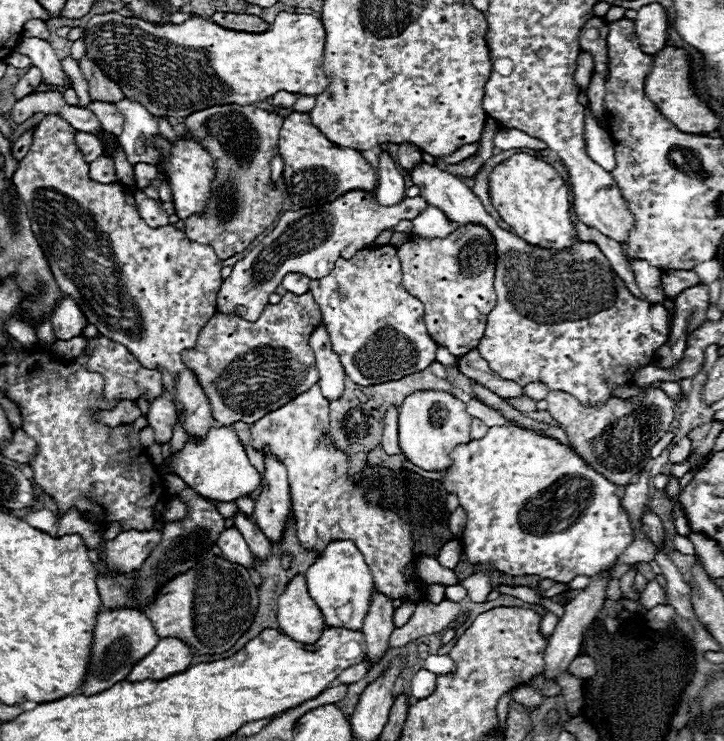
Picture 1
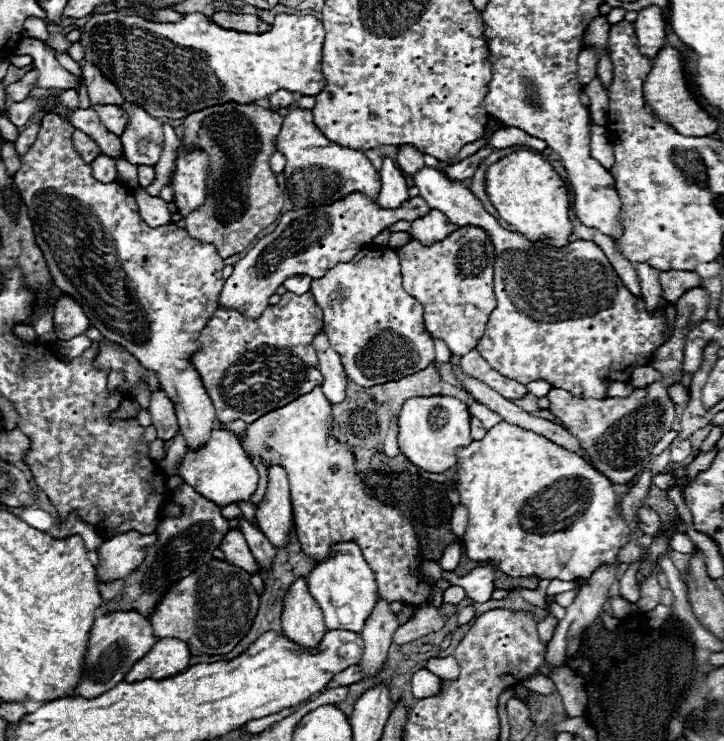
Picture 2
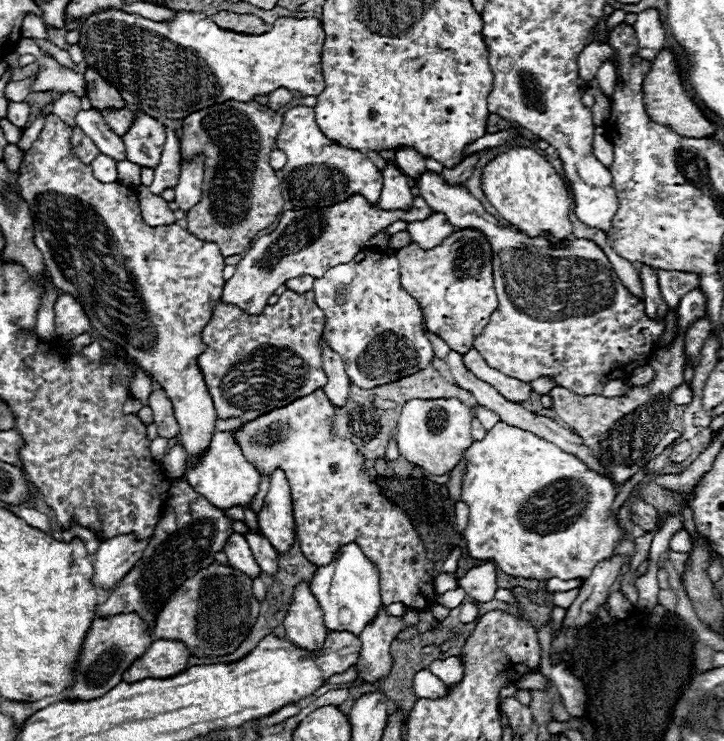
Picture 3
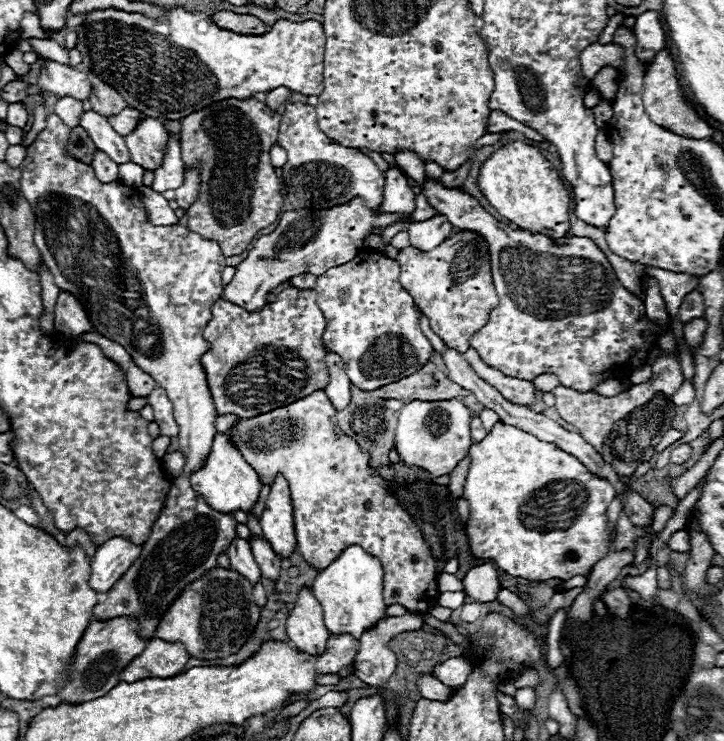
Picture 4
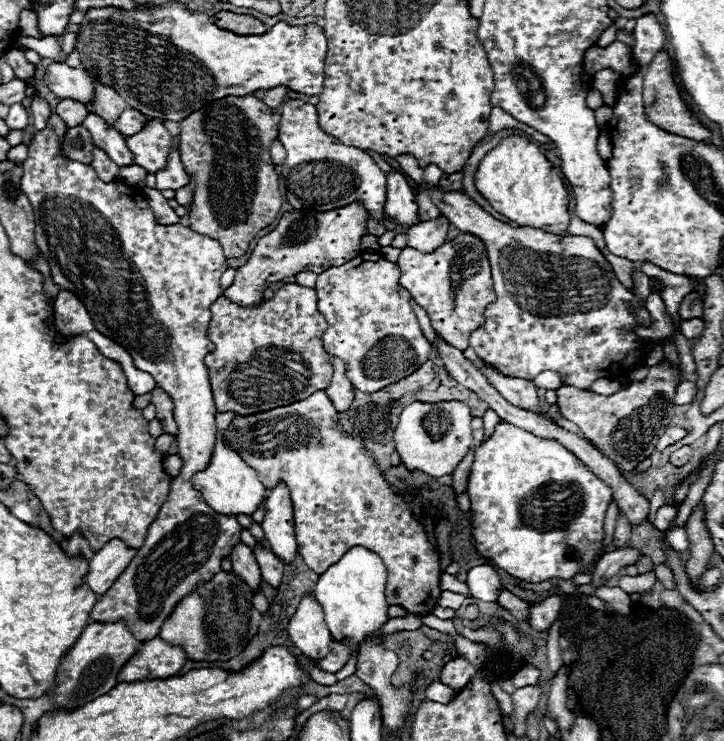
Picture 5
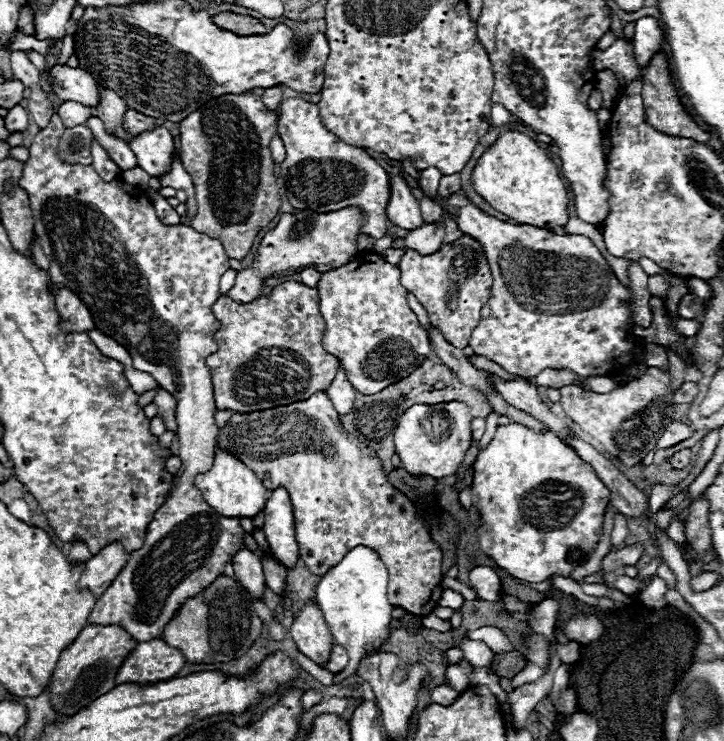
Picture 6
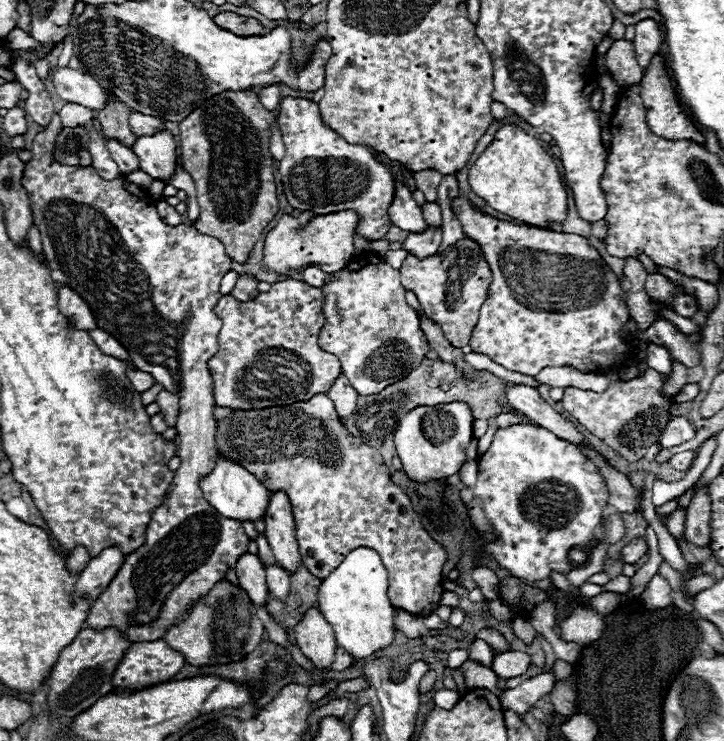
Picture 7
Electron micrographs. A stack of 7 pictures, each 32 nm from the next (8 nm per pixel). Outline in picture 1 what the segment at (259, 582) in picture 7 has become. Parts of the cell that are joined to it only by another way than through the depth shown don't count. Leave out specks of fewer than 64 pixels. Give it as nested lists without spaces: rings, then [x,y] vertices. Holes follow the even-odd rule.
[[[226,528],[224,532],[220,532],[216,544],[228,560],[234,560],[236,564],[242,564],[246,568],[252,566],[252,552],[236,528]]]

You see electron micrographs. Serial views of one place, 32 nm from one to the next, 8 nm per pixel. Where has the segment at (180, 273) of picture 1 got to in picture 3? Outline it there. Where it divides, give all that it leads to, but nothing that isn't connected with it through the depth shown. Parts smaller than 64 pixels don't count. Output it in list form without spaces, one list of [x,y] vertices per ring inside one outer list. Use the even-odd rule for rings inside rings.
[[[48,114],[38,140],[22,158],[16,182],[22,198],[30,206],[32,218],[36,220],[34,242],[44,256],[54,286],[72,294],[82,304],[92,328],[106,340],[126,348],[126,352],[138,360],[140,368],[150,372],[158,386],[174,398],[172,404],[180,426],[180,440],[188,454],[198,456],[210,444],[216,410],[196,364],[196,356],[206,348],[200,334],[212,318],[212,310],[222,294],[224,258],[214,242],[202,242],[176,224],[156,228],[148,226],[140,216],[136,192],[118,182],[102,184],[96,180],[92,168],[72,152],[70,136],[72,126],[62,122],[56,114]]]

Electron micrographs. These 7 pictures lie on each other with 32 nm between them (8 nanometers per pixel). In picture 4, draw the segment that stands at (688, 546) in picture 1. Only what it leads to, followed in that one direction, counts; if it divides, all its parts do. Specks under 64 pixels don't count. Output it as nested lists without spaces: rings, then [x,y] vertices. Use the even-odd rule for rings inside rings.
[[[686,530],[674,532],[674,534],[670,536],[670,540],[668,540],[668,546],[670,546],[670,550],[674,550],[674,552],[688,552],[688,550],[690,550],[690,536],[688,536],[688,532],[686,532]]]

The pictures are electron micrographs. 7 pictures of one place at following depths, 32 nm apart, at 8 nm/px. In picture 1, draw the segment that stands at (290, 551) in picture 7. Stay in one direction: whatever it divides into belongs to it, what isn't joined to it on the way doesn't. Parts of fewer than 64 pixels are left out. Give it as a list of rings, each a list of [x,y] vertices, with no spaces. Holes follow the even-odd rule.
[[[264,452],[264,488],[258,500],[254,502],[252,518],[258,524],[258,528],[274,542],[282,536],[288,510],[290,488],[286,466],[274,454]]]

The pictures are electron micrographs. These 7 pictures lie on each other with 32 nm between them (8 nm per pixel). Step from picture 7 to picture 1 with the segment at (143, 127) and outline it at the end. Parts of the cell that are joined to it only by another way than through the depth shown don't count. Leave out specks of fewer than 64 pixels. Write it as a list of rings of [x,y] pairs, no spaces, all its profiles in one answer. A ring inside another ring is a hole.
[[[90,102],[86,108],[96,114],[96,118],[100,120],[104,130],[120,136],[120,132],[122,132],[122,116],[118,114],[114,104],[110,104],[110,102]]]

